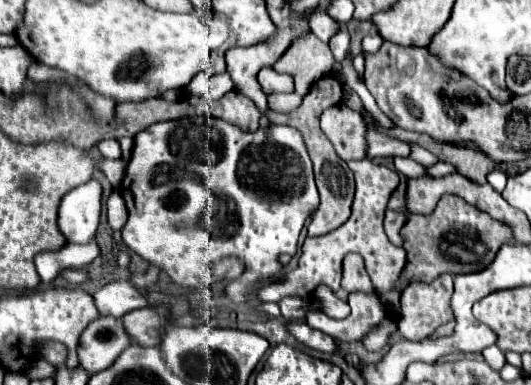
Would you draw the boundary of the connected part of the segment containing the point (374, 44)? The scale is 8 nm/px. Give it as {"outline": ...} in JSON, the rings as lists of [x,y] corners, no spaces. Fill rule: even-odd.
{"outline":[[[368,35],[364,41],[362,41],[362,53],[364,55],[370,55],[370,53],[376,53],[376,49],[382,45],[382,37],[380,35]]]}

